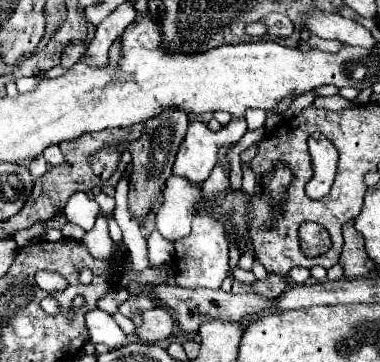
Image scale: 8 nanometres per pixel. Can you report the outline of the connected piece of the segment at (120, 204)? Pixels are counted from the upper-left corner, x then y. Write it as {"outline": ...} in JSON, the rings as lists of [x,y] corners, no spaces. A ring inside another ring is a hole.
{"outline":[[[132,163],[127,165],[125,174],[123,174],[119,184],[115,186],[115,222],[119,225],[123,235],[123,242],[129,250],[133,268],[131,270],[145,270],[149,266],[147,258],[147,240],[141,234],[141,226],[135,222],[135,218],[127,212],[127,186],[129,186],[129,176],[133,171]]]}

